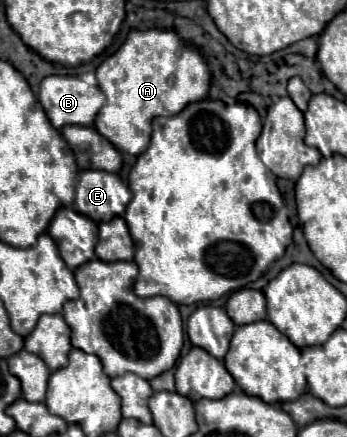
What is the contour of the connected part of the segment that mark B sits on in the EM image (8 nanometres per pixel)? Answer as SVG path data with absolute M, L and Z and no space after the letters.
M94 72L85 73L81 76L50 75L41 80L34 88L34 92L40 99L40 103L42 103L44 111L46 111L46 115L48 115L50 123L56 129L60 129L64 125L84 125L84 127L90 127L94 123L96 113L104 105L104 95L98 89Z

